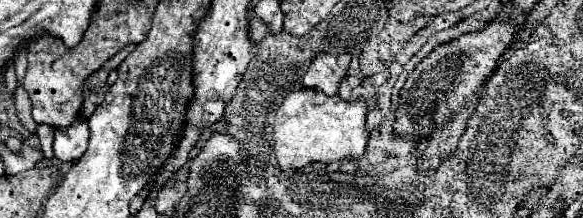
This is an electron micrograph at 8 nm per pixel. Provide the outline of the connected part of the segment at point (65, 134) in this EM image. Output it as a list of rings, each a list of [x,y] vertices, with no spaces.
[[[77,115],[77,119],[69,127],[57,127],[55,129],[55,141],[53,151],[55,157],[61,161],[77,161],[89,143],[89,125],[83,115]]]

